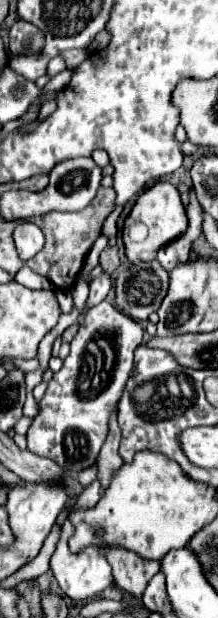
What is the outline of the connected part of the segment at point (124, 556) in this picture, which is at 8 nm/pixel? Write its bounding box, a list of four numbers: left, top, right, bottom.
[102,546,160,598]

